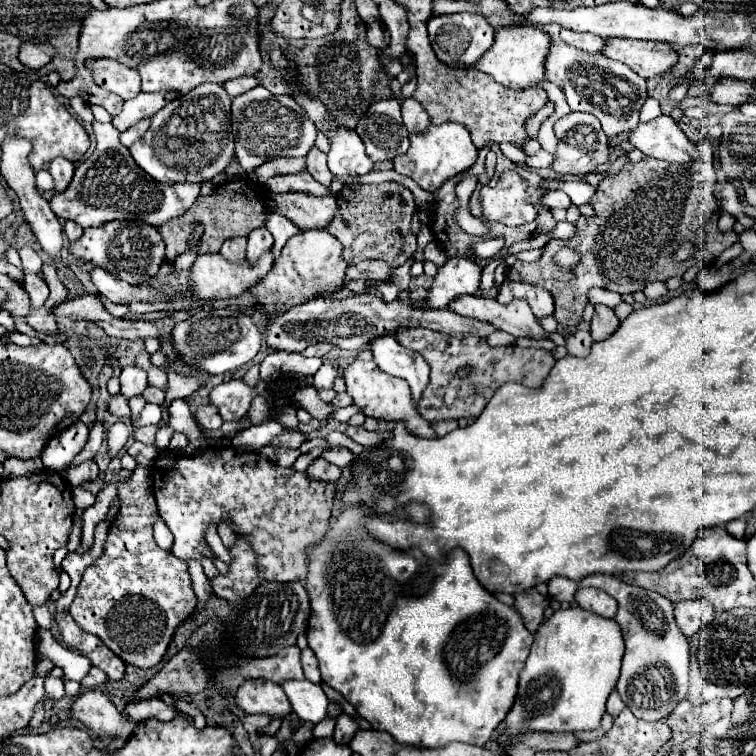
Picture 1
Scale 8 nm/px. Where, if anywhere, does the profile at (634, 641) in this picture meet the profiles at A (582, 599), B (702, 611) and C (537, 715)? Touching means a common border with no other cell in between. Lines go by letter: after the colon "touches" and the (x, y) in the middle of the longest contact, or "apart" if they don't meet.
A: touches (606, 593)
B: touches (676, 623)
C: touches (623, 653)

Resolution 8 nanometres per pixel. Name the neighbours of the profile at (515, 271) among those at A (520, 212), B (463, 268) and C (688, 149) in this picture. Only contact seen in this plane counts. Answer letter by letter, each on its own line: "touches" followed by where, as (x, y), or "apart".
A: apart
B: apart
C: touches (676, 162)

